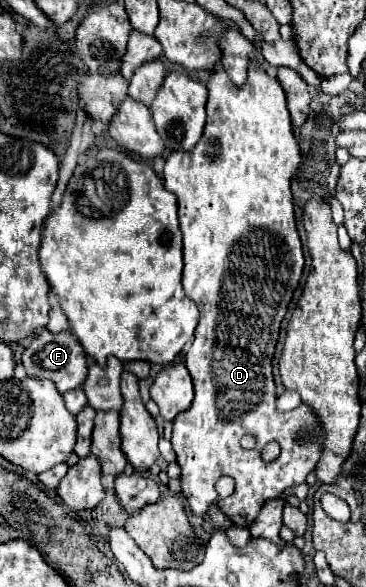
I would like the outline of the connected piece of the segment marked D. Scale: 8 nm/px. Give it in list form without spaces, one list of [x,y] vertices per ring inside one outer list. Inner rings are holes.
[[[249,64],[249,68],[247,68],[247,82],[243,84],[243,86],[235,86],[231,80],[229,80],[229,76],[227,76],[227,72],[221,68],[221,66],[215,66],[213,70],[211,70],[211,78],[209,78],[209,82],[207,82],[207,92],[209,92],[209,98],[207,98],[207,124],[205,124],[205,130],[203,130],[203,136],[201,136],[201,140],[197,142],[197,146],[193,148],[193,150],[189,150],[189,152],[171,152],[169,156],[167,156],[167,162],[165,162],[165,172],[163,172],[163,184],[165,184],[165,188],[169,190],[169,192],[173,192],[175,196],[177,196],[177,204],[179,204],[179,228],[181,228],[181,234],[183,234],[183,290],[185,290],[185,294],[197,304],[197,308],[199,308],[199,324],[197,324],[197,328],[195,328],[195,340],[193,340],[193,344],[191,344],[191,348],[189,348],[189,364],[187,364],[187,356],[185,356],[185,366],[187,366],[187,370],[191,372],[191,378],[193,378],[193,386],[195,386],[195,400],[193,400],[193,404],[191,404],[191,408],[189,410],[185,410],[185,412],[181,412],[175,420],[173,420],[173,436],[171,436],[171,444],[173,444],[173,450],[175,450],[175,454],[177,454],[177,464],[179,464],[179,468],[181,468],[181,492],[183,492],[183,496],[187,498],[187,502],[189,502],[189,508],[191,508],[191,512],[193,514],[197,514],[197,516],[201,516],[201,518],[205,518],[205,514],[209,512],[209,508],[211,506],[217,506],[235,526],[241,526],[241,528],[249,528],[253,522],[255,522],[255,518],[257,518],[257,514],[259,514],[259,510],[261,510],[261,506],[269,500],[269,498],[279,498],[289,486],[297,486],[297,484],[303,484],[305,482],[305,478],[307,478],[307,474],[309,472],[313,472],[313,468],[315,468],[315,464],[317,464],[317,460],[319,460],[319,456],[321,456],[321,446],[319,446],[319,442],[321,442],[321,438],[323,438],[323,432],[321,432],[321,428],[319,428],[319,422],[317,422],[317,418],[315,418],[315,414],[311,412],[311,408],[309,406],[305,406],[305,404],[301,404],[301,410],[291,410],[291,412],[285,412],[285,414],[279,414],[277,410],[275,410],[275,400],[277,400],[277,396],[275,396],[275,382],[273,382],[273,366],[271,366],[271,360],[273,360],[273,352],[275,352],[275,346],[277,346],[277,338],[279,338],[279,330],[281,330],[281,320],[283,320],[283,316],[285,316],[285,312],[287,312],[287,304],[291,302],[291,296],[293,296],[293,292],[295,292],[295,288],[297,288],[297,284],[299,284],[299,278],[301,278],[301,272],[303,272],[303,264],[305,264],[305,258],[303,258],[303,250],[301,250],[301,240],[299,240],[299,234],[297,234],[297,228],[295,228],[295,216],[293,216],[293,202],[291,202],[291,190],[289,190],[289,184],[291,184],[291,174],[297,170],[297,166],[299,166],[299,160],[301,160],[301,154],[299,154],[299,144],[297,144],[297,140],[295,140],[295,136],[293,136],[293,126],[291,126],[291,118],[289,118],[289,110],[287,110],[287,102],[285,102],[285,92],[283,92],[283,88],[281,88],[281,84],[277,82],[277,78],[273,78],[273,76],[269,76],[267,74],[267,70],[263,70],[263,68],[257,68],[257,66],[253,66],[253,64]],[[301,428],[313,428],[313,432],[319,432],[319,442],[315,440],[315,442],[297,442],[297,438],[295,438],[295,432],[299,432]],[[245,434],[253,434],[255,438],[257,438],[257,446],[253,448],[253,450],[243,450],[241,446],[239,446],[239,440],[245,436]],[[271,440],[275,440],[275,442],[279,442],[279,446],[281,446],[281,454],[279,454],[279,458],[275,458],[271,464],[265,464],[263,460],[261,460],[261,450],[263,450],[263,446],[267,444],[267,442],[271,442]],[[221,476],[231,476],[233,480],[235,480],[235,492],[229,496],[229,498],[219,498],[219,494],[215,492],[215,482],[221,478]]]

